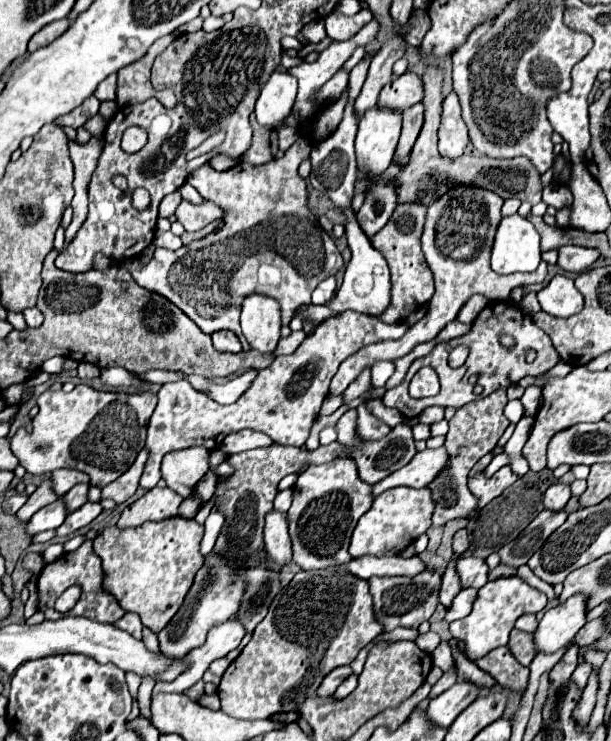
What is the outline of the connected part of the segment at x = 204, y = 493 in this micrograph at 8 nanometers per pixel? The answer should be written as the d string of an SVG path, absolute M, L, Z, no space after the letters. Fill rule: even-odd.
M208 471L203 478L197 483L196 490L203 501L209 501L215 491L216 476Z

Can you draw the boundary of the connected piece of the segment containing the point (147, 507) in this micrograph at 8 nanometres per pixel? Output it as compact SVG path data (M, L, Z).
M152 488L142 498L138 498L134 504L130 504L120 520L118 528L138 528L144 522L162 522L164 518L172 518L178 514L178 508L182 504L182 496L170 488Z

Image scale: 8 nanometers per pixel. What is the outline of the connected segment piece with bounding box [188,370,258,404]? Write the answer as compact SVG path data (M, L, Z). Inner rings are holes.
M250 370L250 372L244 372L240 376L234 376L230 378L228 382L212 382L212 380L204 380L200 376L188 376L188 382L196 388L196 390L202 390L202 392L208 392L208 396L212 400L216 400L218 404L232 404L236 402L244 390L250 386L250 382L256 378L256 370Z

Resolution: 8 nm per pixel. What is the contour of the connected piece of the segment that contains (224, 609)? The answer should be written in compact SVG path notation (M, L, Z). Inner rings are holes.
M216 554L206 556L206 562L198 570L196 580L194 580L182 608L168 622L168 626L158 634L162 654L170 654L170 658L186 656L192 648L198 648L198 646L202 646L202 642L206 642L206 634L210 632L212 626L216 626L216 622L224 622L236 614L242 592L244 592L244 582L234 578L234 570L236 568L232 564L228 564L222 556L216 556Z

